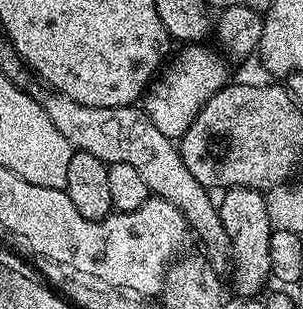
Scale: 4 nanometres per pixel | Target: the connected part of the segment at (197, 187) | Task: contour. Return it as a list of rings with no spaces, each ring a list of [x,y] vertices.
[[[42,89],[36,95],[38,104],[48,113],[52,125],[60,129],[65,139],[75,151],[92,153],[92,157],[100,157],[107,165],[119,163],[132,165],[137,169],[141,179],[157,198],[176,205],[186,215],[186,223],[195,236],[206,242],[204,254],[206,262],[220,273],[231,266],[230,242],[228,233],[224,233],[224,225],[218,216],[217,206],[210,204],[211,192],[188,173],[188,165],[184,165],[179,144],[173,139],[164,137],[156,125],[146,116],[145,110],[137,106],[128,107],[93,107],[80,105],[80,101],[72,101],[72,97],[61,95],[59,91]]]

